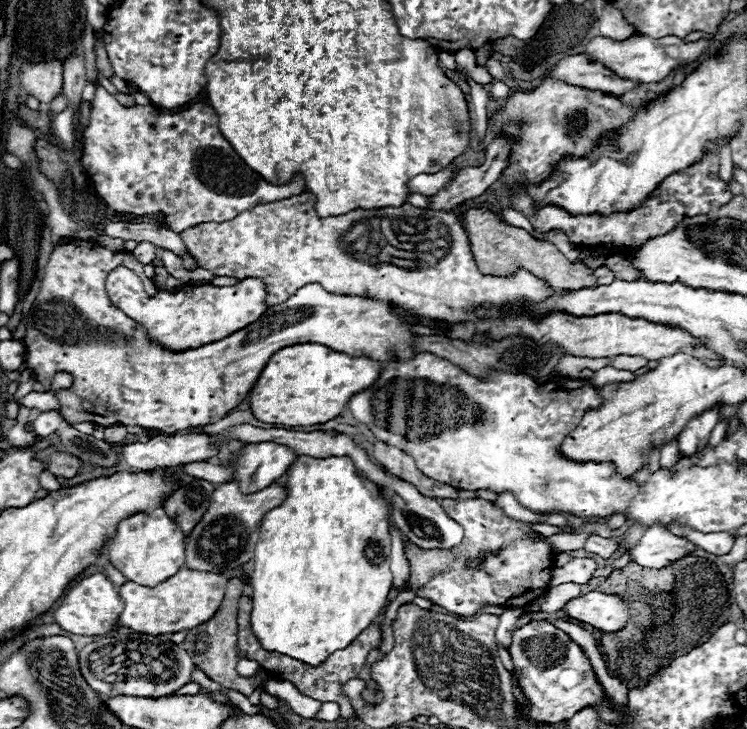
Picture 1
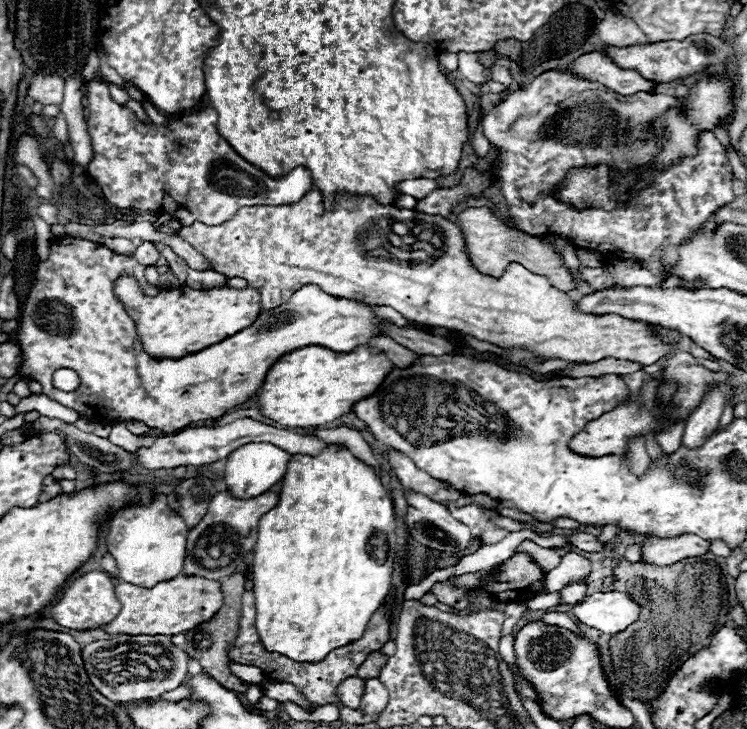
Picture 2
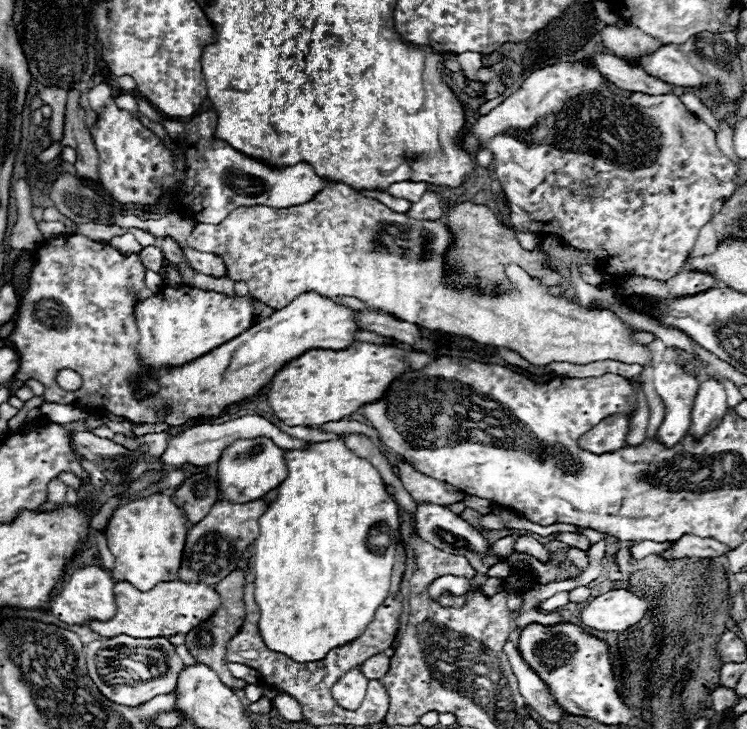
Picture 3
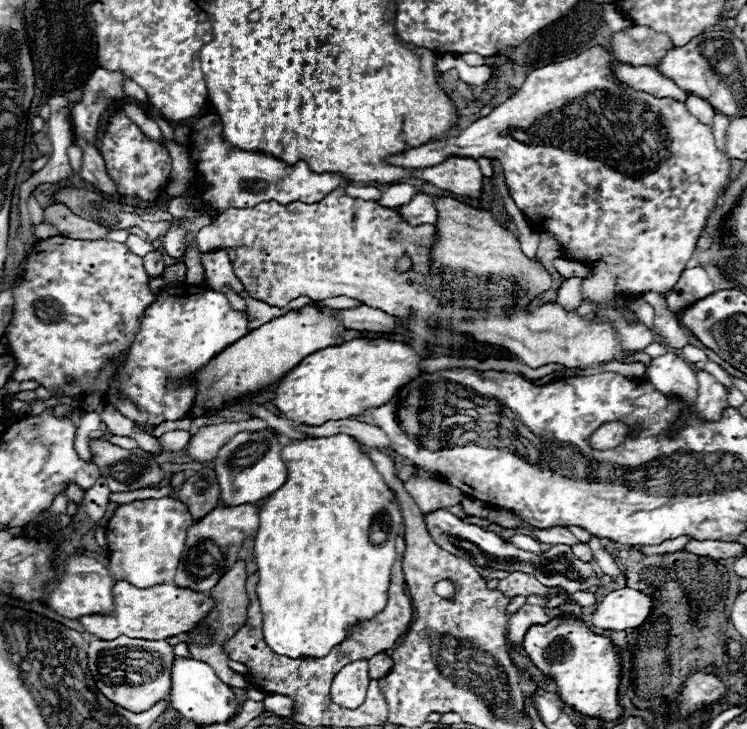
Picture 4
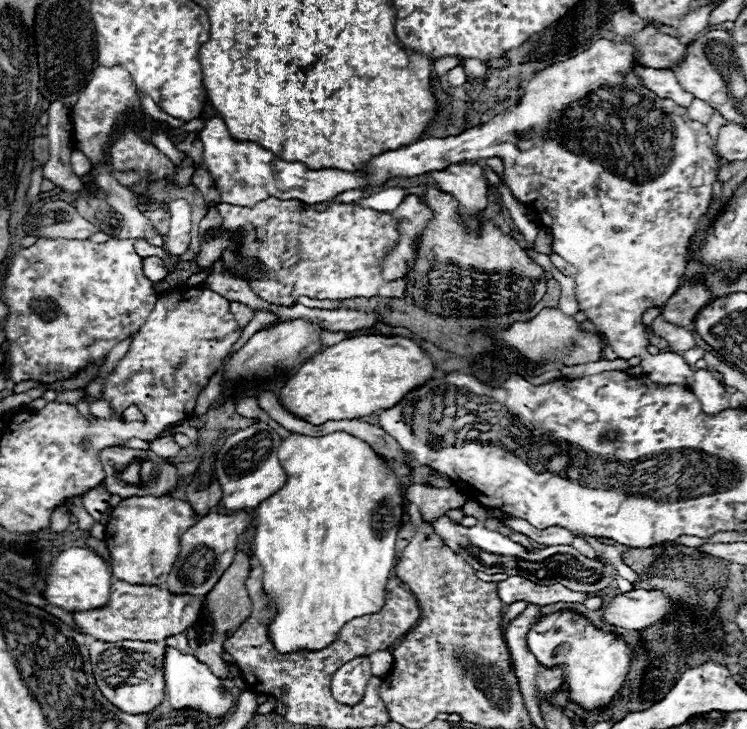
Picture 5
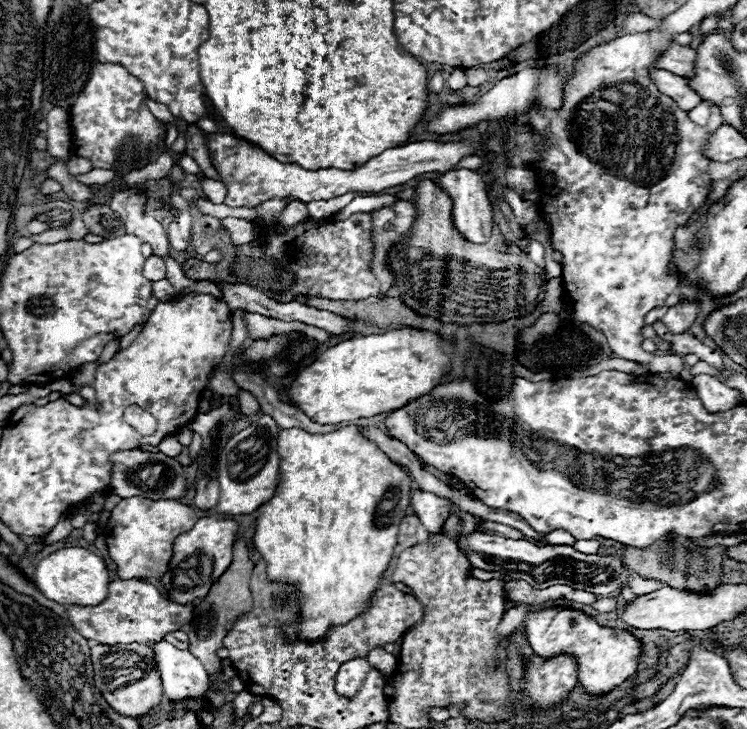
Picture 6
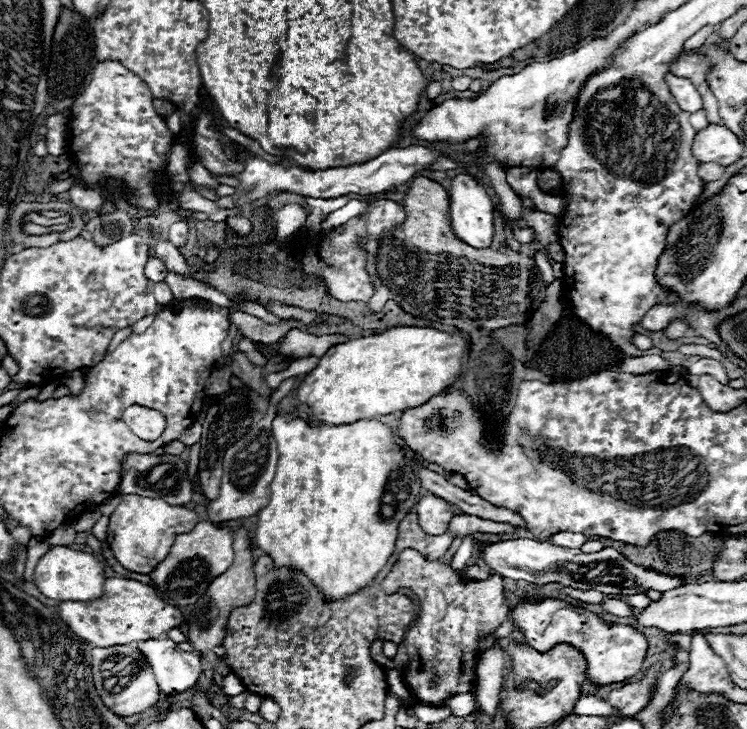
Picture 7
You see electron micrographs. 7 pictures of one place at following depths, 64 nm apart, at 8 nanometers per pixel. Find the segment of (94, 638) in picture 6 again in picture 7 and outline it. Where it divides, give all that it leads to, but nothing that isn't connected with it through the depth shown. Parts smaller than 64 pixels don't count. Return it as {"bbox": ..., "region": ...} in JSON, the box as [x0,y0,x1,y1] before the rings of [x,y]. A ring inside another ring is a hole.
{"bbox":[58,578,184,648],"region":[[[106,578],[104,594],[98,600],[60,602],[58,614],[76,636],[86,640],[90,646],[102,648],[158,638],[160,634],[168,632],[184,620],[184,614],[178,608],[168,606],[162,598],[158,598],[152,586],[126,578]]]}

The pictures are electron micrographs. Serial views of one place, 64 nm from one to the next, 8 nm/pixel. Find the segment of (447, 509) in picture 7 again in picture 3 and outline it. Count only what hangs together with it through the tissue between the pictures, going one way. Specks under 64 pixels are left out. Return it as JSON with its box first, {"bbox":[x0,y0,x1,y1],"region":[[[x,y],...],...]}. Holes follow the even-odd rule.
{"bbox":[396,460,466,506],"region":[[[405,460],[397,461],[396,467],[404,488],[412,494],[412,498],[416,502],[432,502],[432,504],[450,506],[454,502],[464,500],[464,496],[466,496],[462,490],[458,490],[446,482],[440,482],[440,480],[420,474]]]}

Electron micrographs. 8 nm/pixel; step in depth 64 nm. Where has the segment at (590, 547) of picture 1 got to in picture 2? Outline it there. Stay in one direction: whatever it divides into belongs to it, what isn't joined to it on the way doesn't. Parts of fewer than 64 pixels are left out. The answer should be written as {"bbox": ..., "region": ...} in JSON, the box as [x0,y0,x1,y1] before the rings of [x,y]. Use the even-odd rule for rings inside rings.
{"bbox":[568,532,604,552],"region":[[[578,532],[578,534],[570,534],[568,538],[570,538],[570,542],[572,542],[576,548],[580,548],[580,550],[584,550],[584,552],[600,552],[600,550],[604,550],[604,546],[600,546],[598,538],[594,538],[594,536],[590,536],[590,534]]]}

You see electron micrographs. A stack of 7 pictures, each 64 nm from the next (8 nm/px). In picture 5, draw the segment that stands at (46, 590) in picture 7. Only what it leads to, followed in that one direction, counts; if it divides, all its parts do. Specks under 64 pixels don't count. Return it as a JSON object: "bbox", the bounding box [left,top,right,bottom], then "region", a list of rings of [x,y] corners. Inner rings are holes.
{"bbox":[42,548,112,612],"region":[[[68,548],[60,552],[42,574],[44,580],[44,598],[68,612],[102,608],[110,598],[112,572],[108,564],[88,548]]]}

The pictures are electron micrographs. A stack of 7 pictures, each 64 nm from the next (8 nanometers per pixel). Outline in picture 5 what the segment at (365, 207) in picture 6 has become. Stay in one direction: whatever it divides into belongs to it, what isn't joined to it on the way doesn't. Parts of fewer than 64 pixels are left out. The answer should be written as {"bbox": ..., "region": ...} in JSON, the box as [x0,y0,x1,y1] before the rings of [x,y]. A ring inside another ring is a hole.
{"bbox":[356,188,406,212],"region":[[[386,188],[386,190],[380,190],[380,192],[368,196],[368,198],[356,200],[356,204],[366,206],[366,208],[374,208],[378,212],[392,212],[404,198],[406,198],[404,188]]]}

